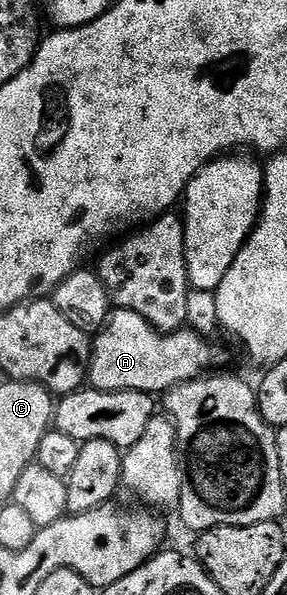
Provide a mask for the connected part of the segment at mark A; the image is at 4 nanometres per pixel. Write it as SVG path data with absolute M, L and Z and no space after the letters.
M113 310L108 316L108 324L95 336L92 345L92 359L88 362L87 382L98 391L145 391L155 396L156 391L167 393L172 388L191 379L199 379L211 372L224 359L224 351L215 347L208 339L203 339L196 331L181 329L167 333L159 331L144 317L133 311Z

